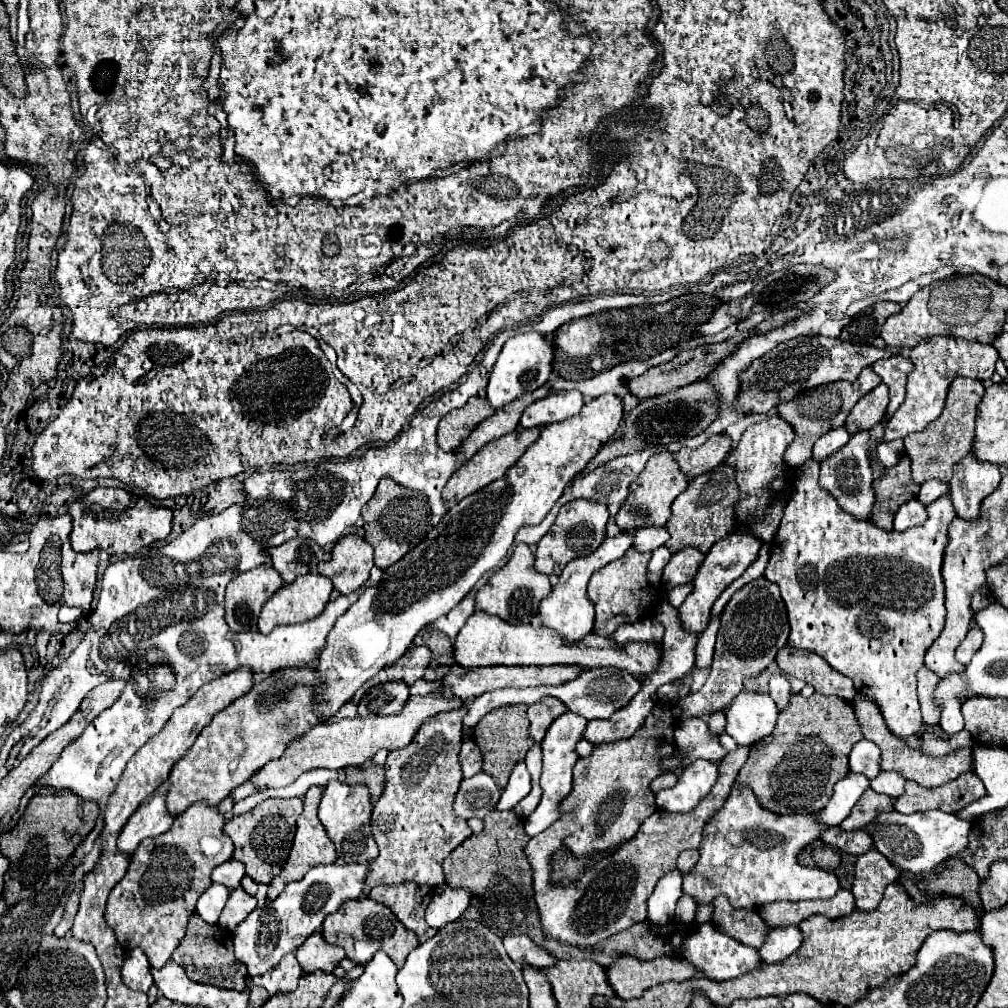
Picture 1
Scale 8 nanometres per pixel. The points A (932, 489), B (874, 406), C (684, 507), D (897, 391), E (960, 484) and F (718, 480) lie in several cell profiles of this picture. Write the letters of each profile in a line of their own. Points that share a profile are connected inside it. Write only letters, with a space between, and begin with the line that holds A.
A
B
C F
D
E

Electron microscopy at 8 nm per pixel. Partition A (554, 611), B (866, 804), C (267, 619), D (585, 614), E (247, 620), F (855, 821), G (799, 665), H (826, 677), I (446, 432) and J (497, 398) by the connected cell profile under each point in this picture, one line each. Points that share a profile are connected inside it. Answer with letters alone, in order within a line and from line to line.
A D
B F
C
E
G H
I
J

